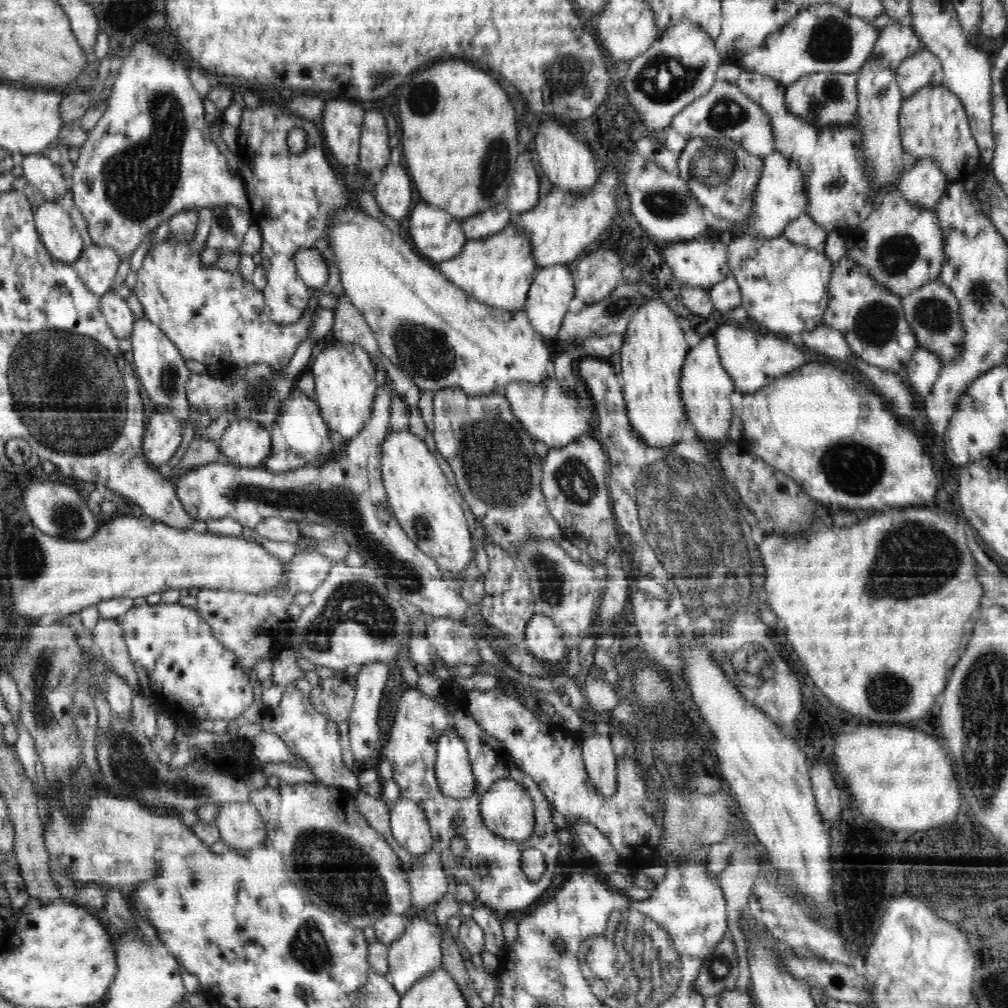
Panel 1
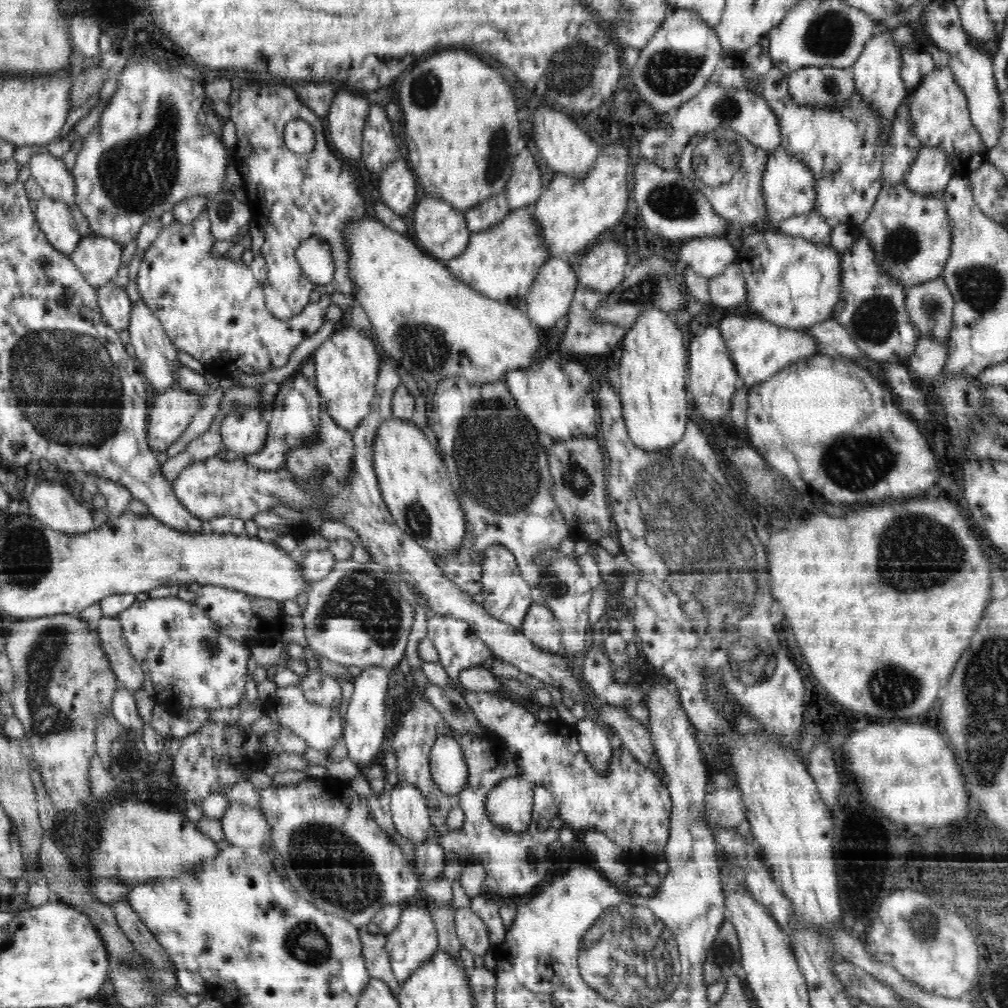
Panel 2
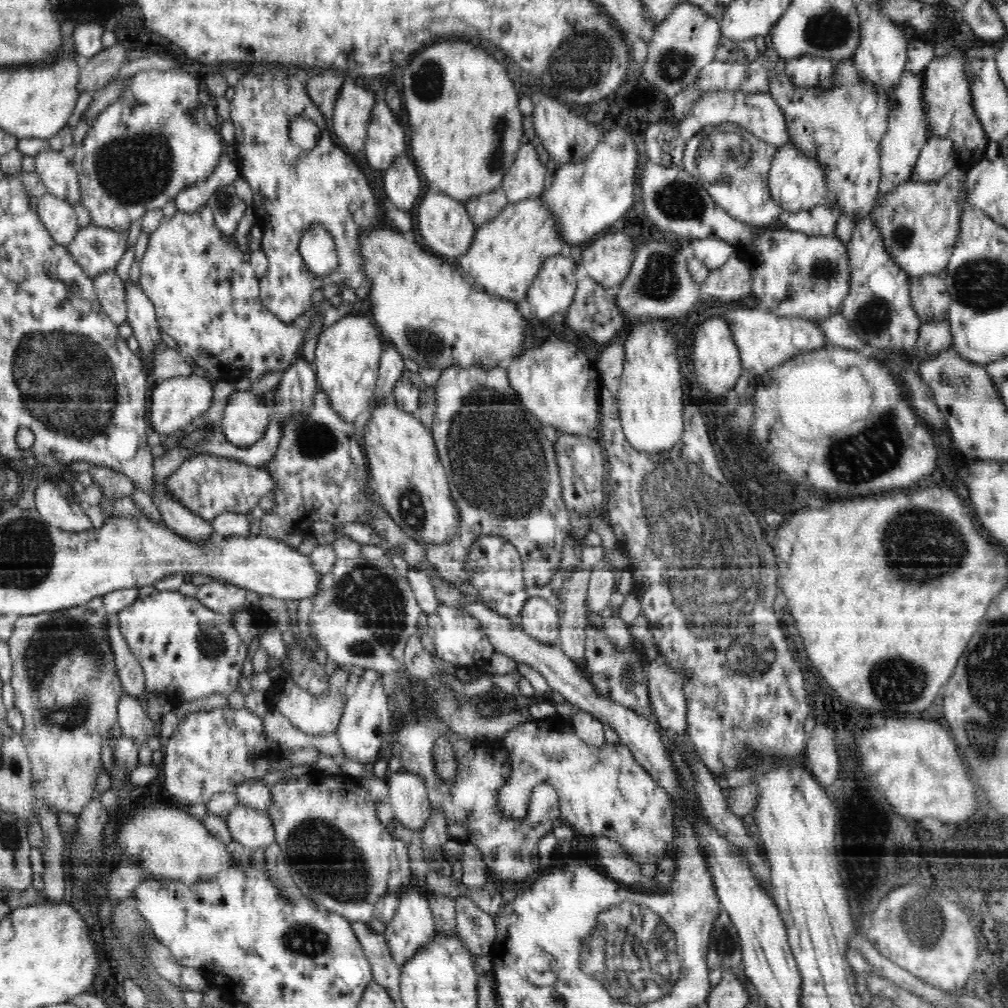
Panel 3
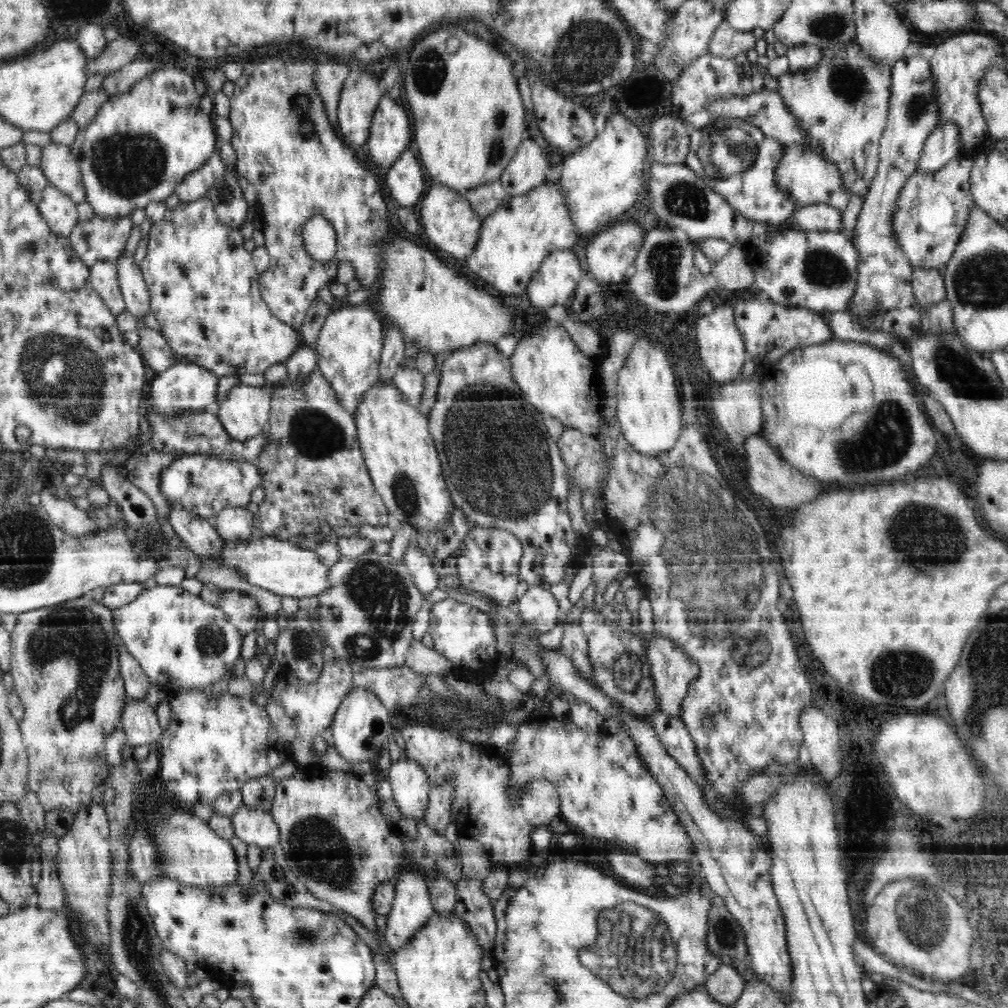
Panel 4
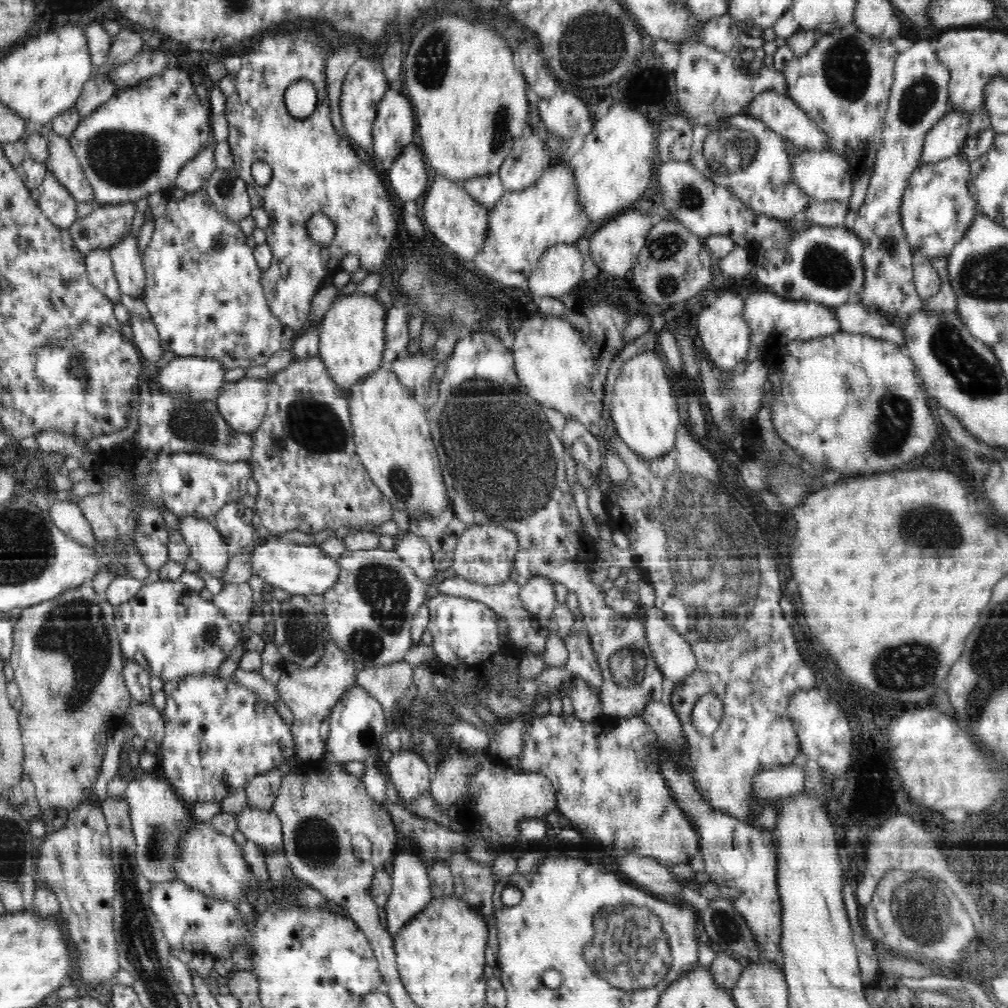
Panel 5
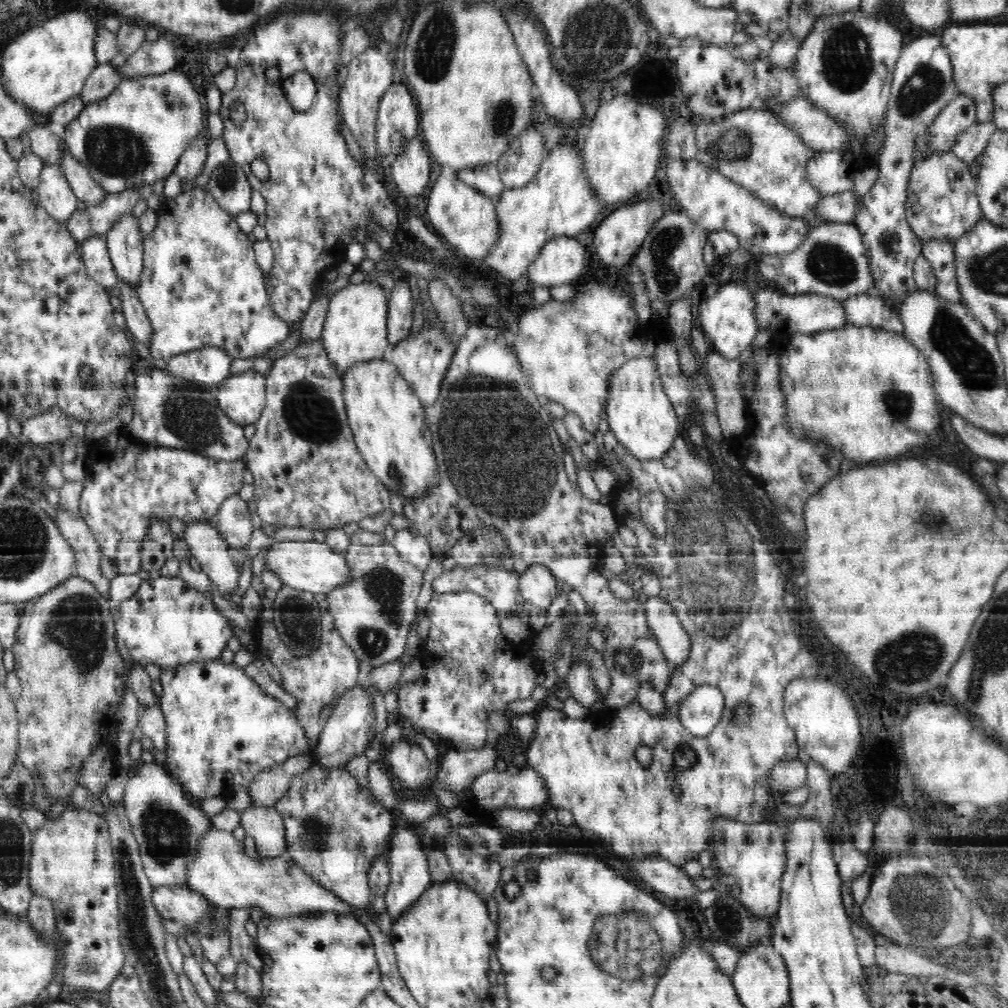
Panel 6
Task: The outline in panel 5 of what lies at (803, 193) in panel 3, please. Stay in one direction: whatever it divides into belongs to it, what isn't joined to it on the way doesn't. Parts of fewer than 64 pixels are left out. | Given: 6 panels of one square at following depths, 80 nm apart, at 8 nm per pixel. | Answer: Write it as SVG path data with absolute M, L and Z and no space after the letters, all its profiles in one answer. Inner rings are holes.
M801 150L792 160L792 179L810 199L845 201L853 187L848 169L847 162L834 151Z

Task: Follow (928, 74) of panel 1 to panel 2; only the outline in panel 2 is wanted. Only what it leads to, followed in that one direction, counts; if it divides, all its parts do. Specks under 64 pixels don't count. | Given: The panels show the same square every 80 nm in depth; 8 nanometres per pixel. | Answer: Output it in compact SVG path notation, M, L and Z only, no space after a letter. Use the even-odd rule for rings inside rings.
M919 43L910 46L908 52L902 51L902 83L906 92L916 90L922 79L928 76L932 70L938 70L940 66L947 66L946 51L938 52L931 44Z

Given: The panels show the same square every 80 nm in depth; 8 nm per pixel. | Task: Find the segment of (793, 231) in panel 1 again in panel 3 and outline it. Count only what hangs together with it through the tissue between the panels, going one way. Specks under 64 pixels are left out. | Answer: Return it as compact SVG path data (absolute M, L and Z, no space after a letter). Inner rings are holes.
M824 205L800 212L780 214L780 220L786 229L802 232L810 236L834 236L838 213L830 211Z

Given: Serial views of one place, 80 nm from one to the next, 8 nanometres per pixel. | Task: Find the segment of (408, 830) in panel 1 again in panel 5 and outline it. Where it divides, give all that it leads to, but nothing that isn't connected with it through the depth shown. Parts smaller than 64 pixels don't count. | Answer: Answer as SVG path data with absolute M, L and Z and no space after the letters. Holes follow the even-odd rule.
M401 750L391 756L387 767L392 784L406 803L431 787L432 773L426 762L423 762L422 755Z

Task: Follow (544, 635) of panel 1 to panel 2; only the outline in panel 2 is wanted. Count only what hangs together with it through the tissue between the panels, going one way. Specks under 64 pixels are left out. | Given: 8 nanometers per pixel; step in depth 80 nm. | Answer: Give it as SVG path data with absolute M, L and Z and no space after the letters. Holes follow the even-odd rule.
M532 603L520 630L534 646L550 654L562 655L561 634L564 628L550 609L542 603Z

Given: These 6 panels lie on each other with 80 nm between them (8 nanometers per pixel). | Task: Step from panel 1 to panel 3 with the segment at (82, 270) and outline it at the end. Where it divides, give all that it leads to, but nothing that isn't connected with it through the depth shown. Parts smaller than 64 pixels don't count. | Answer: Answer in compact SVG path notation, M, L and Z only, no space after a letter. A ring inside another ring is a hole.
M89 224L78 229L73 242L68 245L68 251L94 280L98 273L115 270L128 242L128 235Z

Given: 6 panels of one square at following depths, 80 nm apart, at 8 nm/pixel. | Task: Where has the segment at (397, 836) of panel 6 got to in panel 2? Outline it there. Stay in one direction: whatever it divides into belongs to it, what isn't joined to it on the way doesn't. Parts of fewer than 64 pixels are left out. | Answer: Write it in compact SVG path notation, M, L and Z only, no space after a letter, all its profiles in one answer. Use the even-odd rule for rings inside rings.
M406 904L402 910L398 926L388 933L385 938L387 940L386 951L391 961L391 968L400 986L411 977L412 973L420 970L420 966L424 962L428 962L440 950L438 932L425 904Z

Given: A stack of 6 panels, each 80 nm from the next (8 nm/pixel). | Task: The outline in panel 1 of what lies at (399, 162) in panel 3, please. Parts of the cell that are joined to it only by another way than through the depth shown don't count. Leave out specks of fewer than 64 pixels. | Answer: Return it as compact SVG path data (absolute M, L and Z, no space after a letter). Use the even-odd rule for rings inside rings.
M394 160L384 167L373 194L375 202L387 216L394 220L402 220L412 208L412 191L410 176L406 176L404 167Z

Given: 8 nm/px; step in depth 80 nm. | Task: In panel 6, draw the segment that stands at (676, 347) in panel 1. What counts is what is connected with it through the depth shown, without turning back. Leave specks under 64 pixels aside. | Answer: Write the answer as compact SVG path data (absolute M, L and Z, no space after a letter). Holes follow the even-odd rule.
M649 356L632 358L612 374L607 394L606 414L619 446L638 460L660 459L680 437L680 421L672 401L663 391L655 362Z

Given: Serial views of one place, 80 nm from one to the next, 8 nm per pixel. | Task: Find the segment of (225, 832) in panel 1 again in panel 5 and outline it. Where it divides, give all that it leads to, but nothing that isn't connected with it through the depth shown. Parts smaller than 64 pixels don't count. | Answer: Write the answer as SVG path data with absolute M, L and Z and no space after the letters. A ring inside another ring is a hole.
M246 807L235 816L239 830L246 840L253 840L260 847L283 846L282 825L274 810L263 811Z

